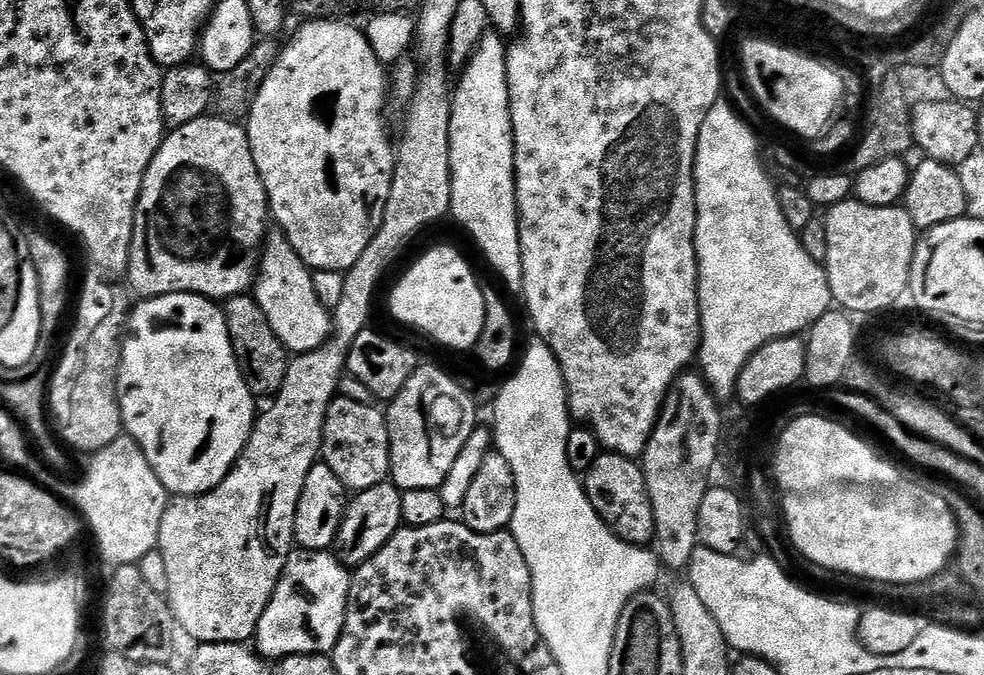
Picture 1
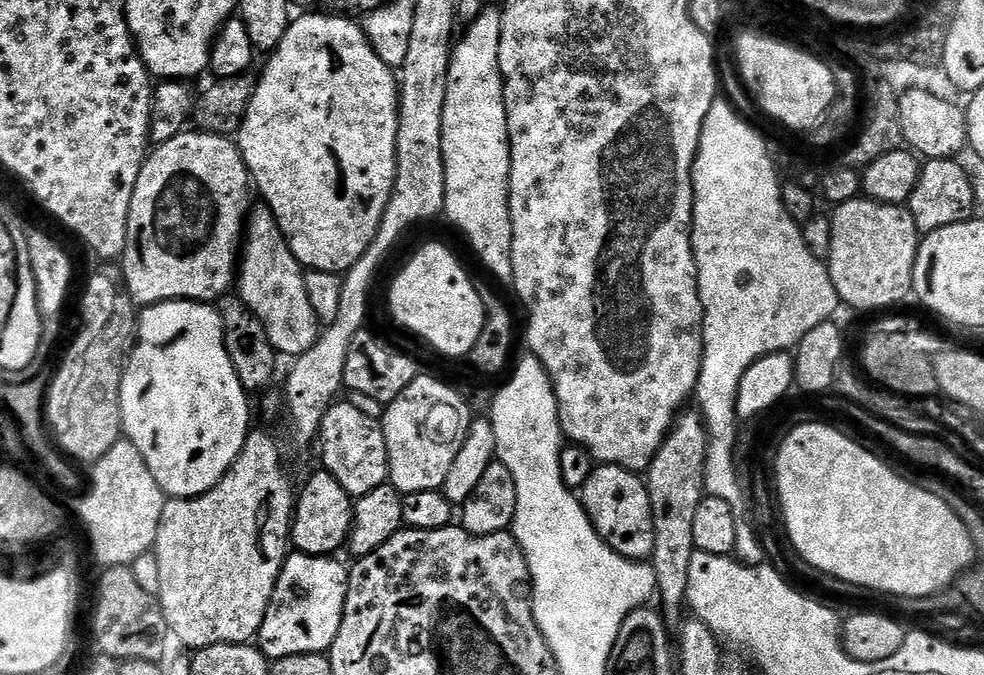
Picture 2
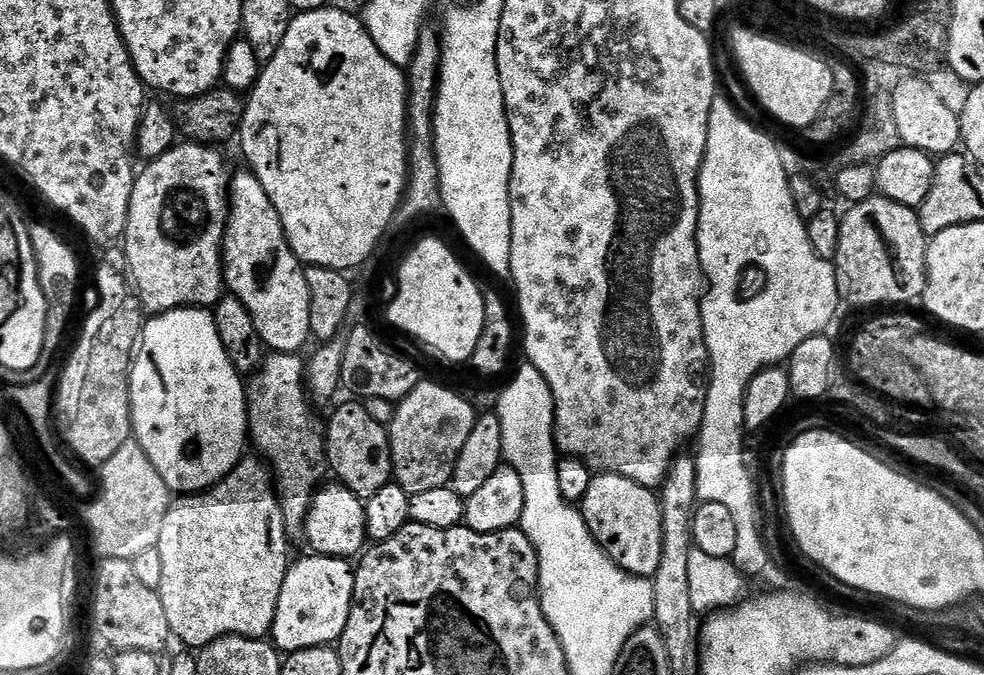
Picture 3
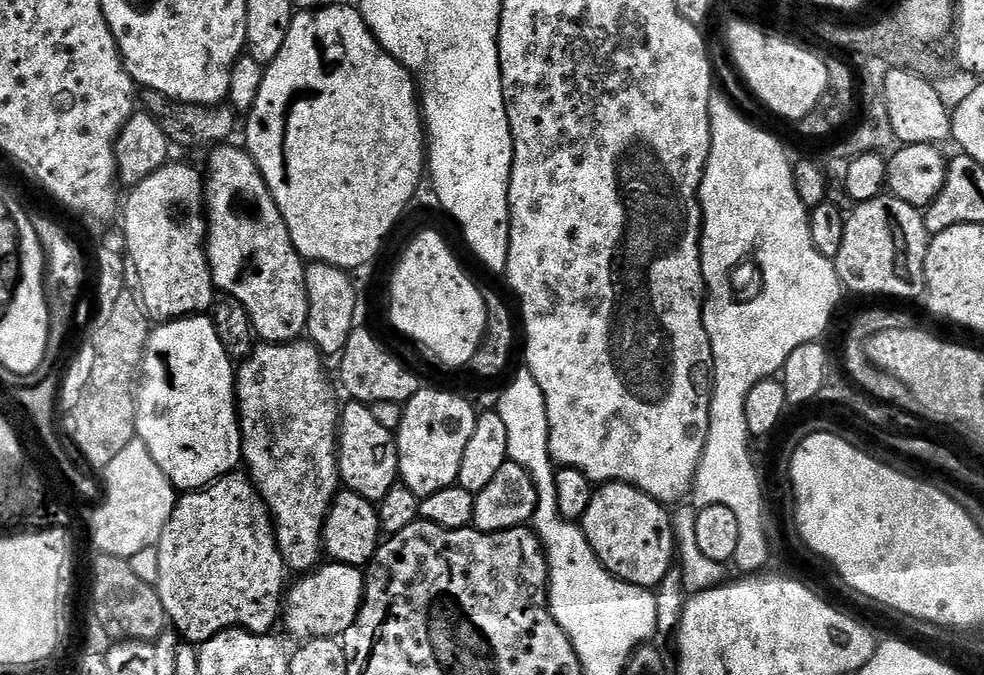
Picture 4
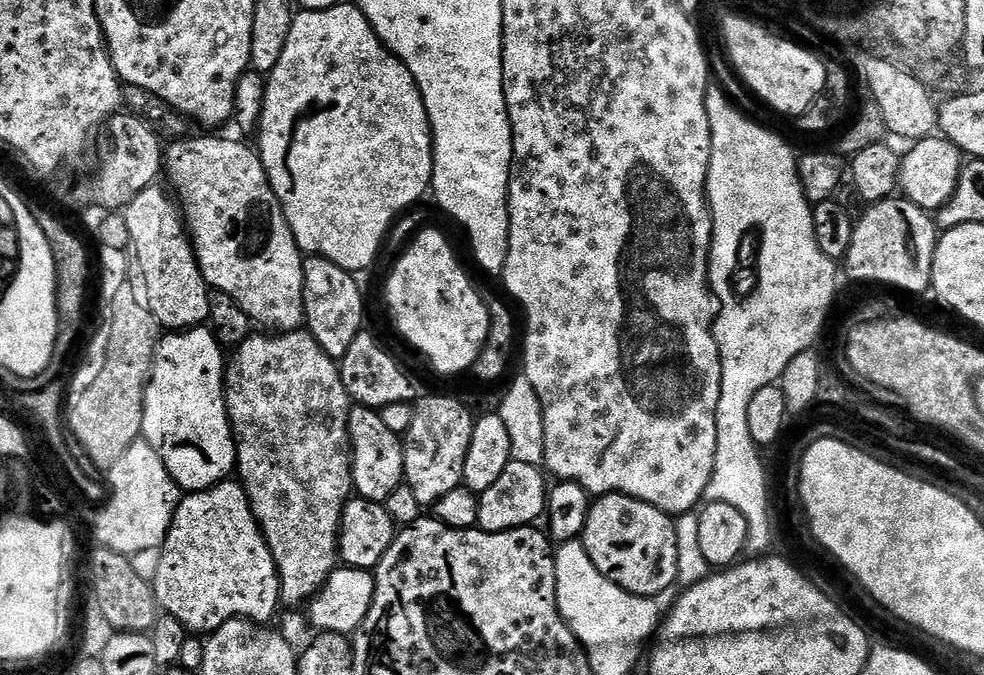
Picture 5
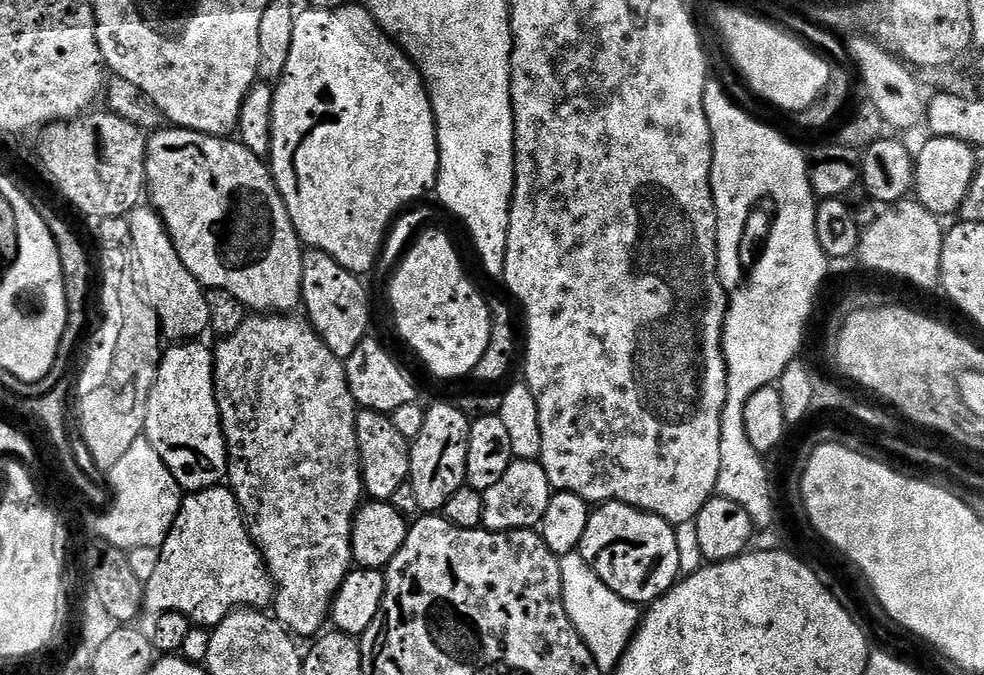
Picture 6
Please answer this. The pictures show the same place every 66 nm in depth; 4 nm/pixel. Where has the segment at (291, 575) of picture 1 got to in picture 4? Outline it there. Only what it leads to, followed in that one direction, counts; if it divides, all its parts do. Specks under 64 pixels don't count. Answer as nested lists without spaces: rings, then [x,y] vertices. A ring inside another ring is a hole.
[[[324,562],[315,570],[301,575],[296,585],[289,587],[286,599],[282,604],[282,624],[288,627],[292,636],[297,636],[297,641],[317,640],[323,636],[333,638],[343,637],[344,631],[353,624],[360,613],[360,603],[364,600],[365,573],[354,566],[346,566],[335,562]]]

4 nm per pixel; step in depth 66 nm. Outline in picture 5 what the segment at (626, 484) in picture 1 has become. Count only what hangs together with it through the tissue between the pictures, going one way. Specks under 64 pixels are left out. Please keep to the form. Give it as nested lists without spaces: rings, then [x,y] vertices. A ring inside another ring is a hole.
[[[615,492],[609,496],[602,496],[591,501],[584,527],[582,543],[590,562],[598,568],[601,574],[610,578],[619,588],[631,596],[646,596],[660,598],[660,595],[676,584],[678,574],[678,543],[675,538],[673,517],[662,510],[650,506],[641,500],[623,496]]]

